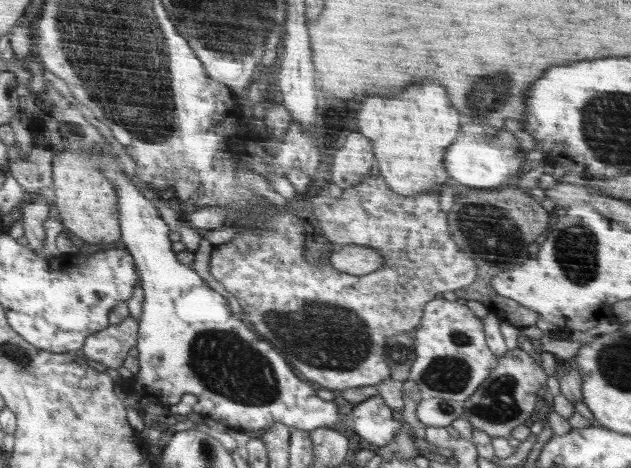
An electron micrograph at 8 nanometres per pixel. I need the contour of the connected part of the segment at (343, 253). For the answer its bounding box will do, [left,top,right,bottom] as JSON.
[329,243,385,276]

